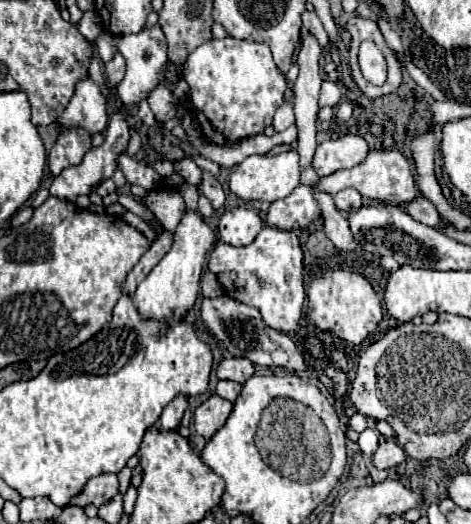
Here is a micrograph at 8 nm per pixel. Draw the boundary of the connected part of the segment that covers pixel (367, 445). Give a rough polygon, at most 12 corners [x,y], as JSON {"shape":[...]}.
{"shape":[[366,428],[358,438],[362,454],[372,456],[378,448],[380,432]]}

